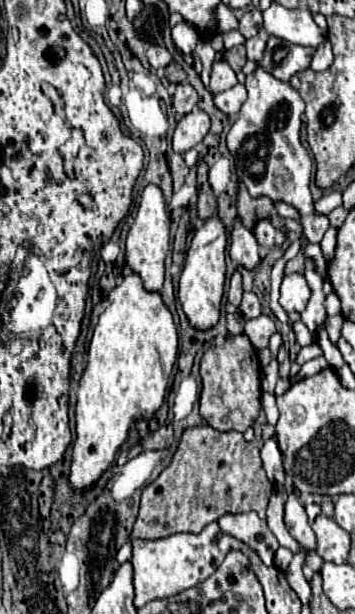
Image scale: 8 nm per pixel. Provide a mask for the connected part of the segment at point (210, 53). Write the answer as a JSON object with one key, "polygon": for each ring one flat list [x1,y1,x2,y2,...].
{"polygon":[[199,40,194,52,199,55,199,58,201,59,201,63,203,66,201,80,205,88,208,91,210,91,209,88,210,74,212,71,212,64,215,59,216,51,211,47,209,41]]}

